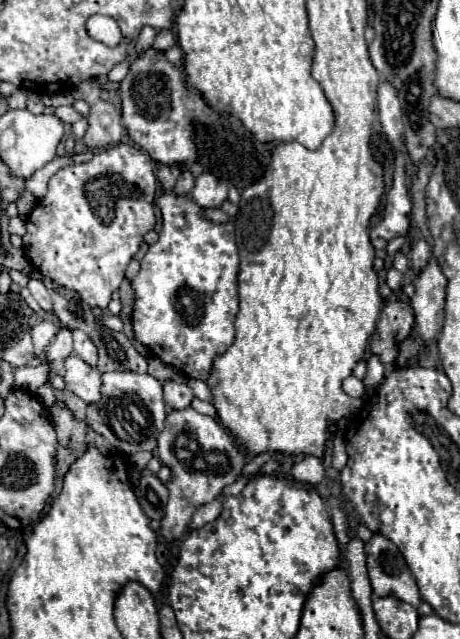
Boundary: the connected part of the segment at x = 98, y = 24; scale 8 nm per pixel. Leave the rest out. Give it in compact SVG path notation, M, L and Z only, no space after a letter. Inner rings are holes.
M90 16L86 20L86 32L90 38L96 38L106 46L116 46L122 38L116 20L110 16Z

